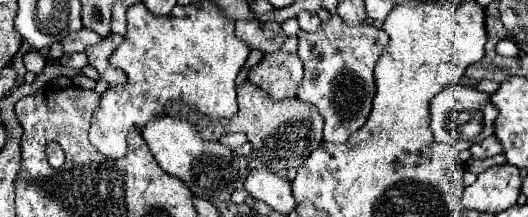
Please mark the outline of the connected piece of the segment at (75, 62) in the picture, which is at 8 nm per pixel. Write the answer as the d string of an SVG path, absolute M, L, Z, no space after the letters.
M81 52L81 54L63 54L61 60L59 60L59 64L67 66L67 68L77 68L77 70L81 70L81 68L85 68L89 62L87 62L87 56Z

